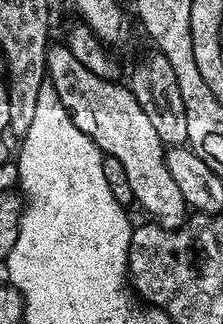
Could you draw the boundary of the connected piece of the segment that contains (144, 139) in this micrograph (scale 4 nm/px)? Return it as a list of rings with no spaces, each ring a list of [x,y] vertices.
[[[54,42],[50,46],[45,73],[75,125],[95,141],[102,155],[115,157],[115,161],[123,164],[136,206],[141,206],[150,220],[163,227],[182,227],[187,218],[187,204],[167,169],[167,147],[161,143],[150,118],[143,113],[131,87],[116,79],[95,77],[95,73],[75,61],[75,53],[71,53],[64,42]]]

